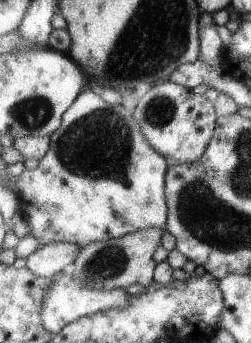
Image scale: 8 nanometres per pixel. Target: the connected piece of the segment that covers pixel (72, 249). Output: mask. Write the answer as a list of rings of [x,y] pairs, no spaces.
[[[63,242],[42,245],[28,258],[28,268],[32,268],[32,272],[39,277],[52,277],[64,268],[71,267],[82,247],[82,245]]]

